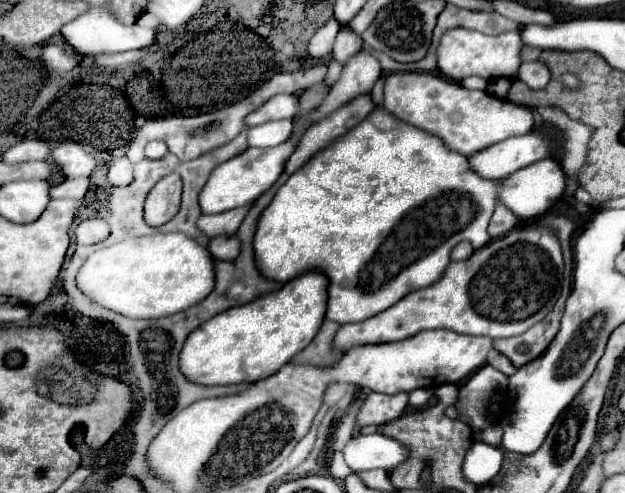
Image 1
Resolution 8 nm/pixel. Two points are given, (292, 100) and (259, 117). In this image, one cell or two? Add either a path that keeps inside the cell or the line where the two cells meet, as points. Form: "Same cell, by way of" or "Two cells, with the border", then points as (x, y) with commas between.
Same cell, by way of (275, 104)

